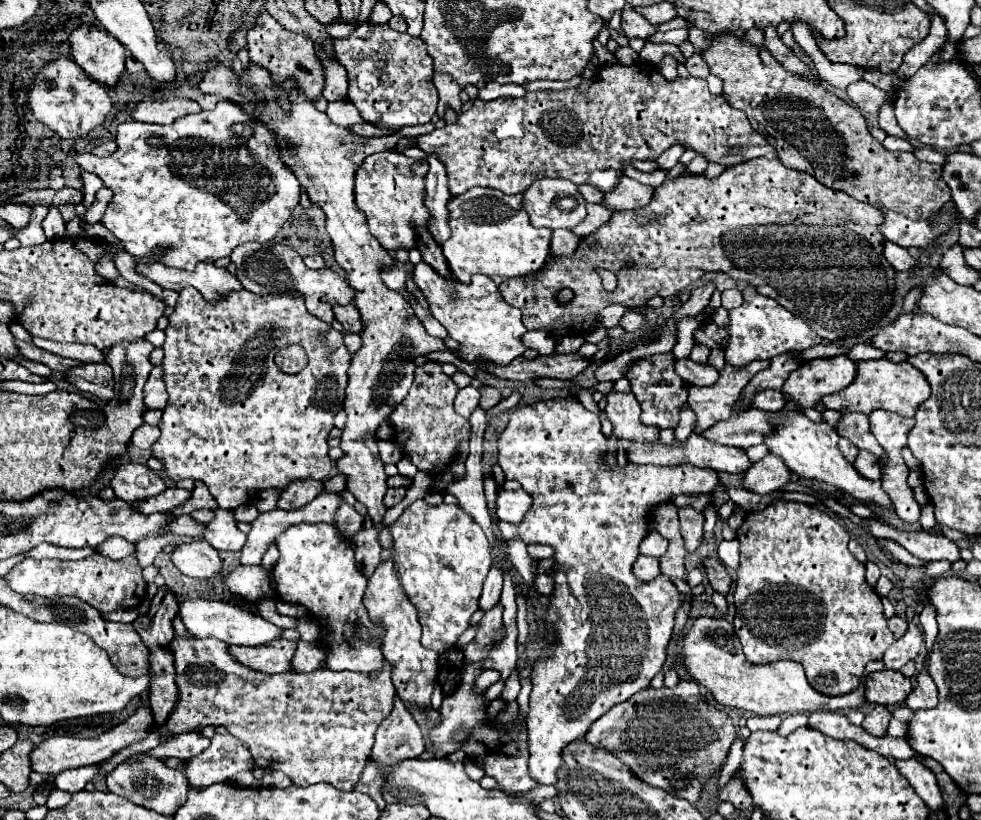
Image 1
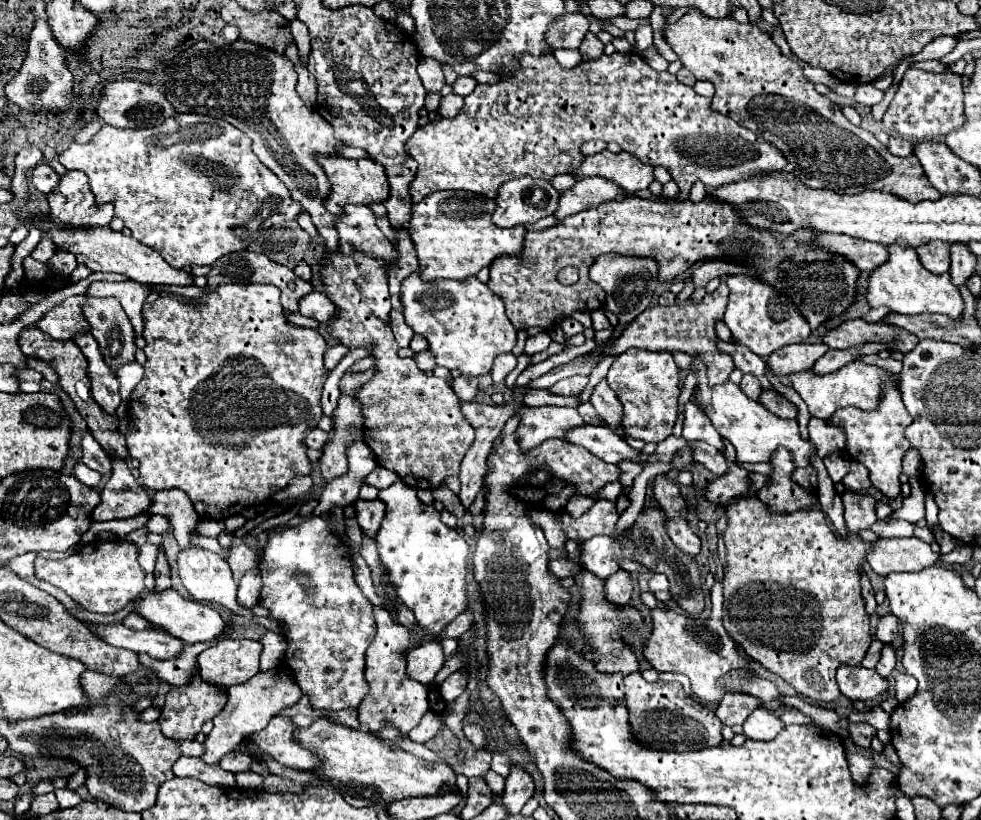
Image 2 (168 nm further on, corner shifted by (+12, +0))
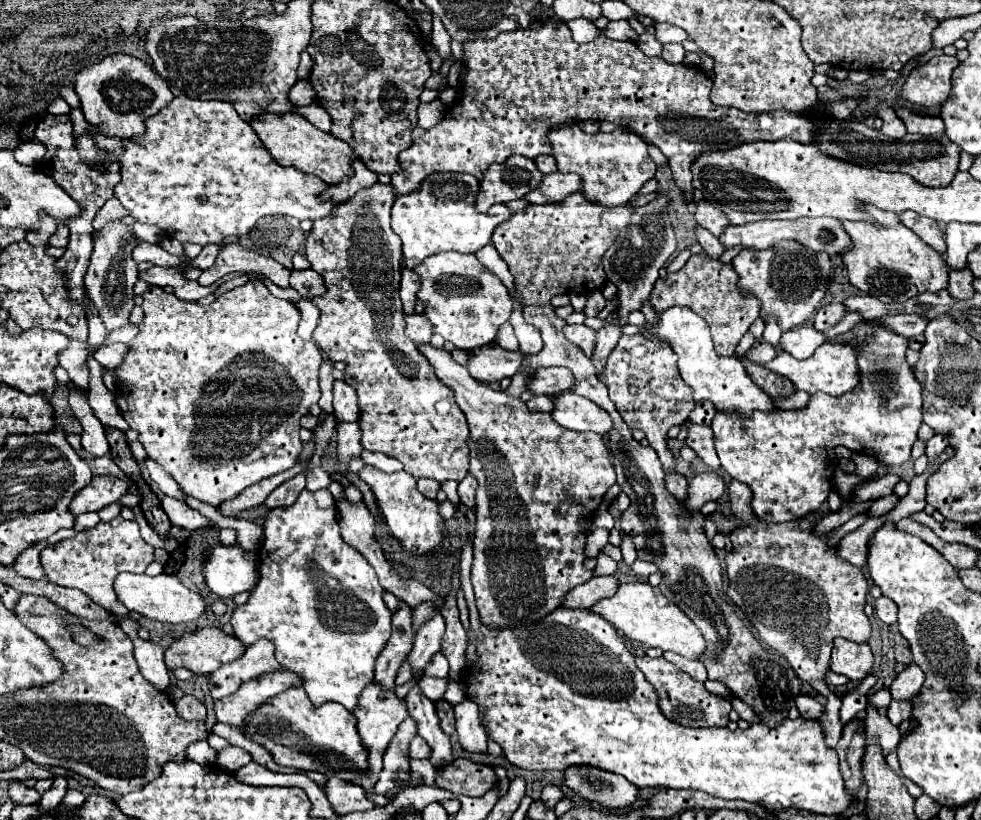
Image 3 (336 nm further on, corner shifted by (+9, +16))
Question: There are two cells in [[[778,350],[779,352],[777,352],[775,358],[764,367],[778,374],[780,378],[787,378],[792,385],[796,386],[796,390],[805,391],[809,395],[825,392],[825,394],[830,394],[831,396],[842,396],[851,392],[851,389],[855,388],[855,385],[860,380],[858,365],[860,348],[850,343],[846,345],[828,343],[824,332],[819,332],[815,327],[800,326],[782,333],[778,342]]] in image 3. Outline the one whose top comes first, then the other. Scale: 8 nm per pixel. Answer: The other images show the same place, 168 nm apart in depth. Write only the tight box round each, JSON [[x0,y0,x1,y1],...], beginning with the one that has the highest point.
[[778,326,826,360],[764,342,860,396]]

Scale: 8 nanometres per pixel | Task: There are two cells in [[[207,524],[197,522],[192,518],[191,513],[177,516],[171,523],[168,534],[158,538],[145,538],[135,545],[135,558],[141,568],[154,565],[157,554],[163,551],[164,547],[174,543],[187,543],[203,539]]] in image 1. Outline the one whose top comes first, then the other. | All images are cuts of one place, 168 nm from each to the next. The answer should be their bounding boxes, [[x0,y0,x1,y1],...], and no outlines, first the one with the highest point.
[[169,513,207,539],[134,532,198,569]]

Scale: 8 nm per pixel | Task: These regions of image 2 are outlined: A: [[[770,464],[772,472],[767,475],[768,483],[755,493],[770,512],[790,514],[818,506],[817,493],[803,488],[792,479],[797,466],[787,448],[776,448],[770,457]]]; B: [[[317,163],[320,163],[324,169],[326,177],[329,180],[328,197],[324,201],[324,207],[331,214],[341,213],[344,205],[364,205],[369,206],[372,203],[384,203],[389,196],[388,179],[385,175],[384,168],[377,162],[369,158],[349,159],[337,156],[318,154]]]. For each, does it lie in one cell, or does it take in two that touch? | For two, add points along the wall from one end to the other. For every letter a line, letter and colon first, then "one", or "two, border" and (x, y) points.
A: one
B: one

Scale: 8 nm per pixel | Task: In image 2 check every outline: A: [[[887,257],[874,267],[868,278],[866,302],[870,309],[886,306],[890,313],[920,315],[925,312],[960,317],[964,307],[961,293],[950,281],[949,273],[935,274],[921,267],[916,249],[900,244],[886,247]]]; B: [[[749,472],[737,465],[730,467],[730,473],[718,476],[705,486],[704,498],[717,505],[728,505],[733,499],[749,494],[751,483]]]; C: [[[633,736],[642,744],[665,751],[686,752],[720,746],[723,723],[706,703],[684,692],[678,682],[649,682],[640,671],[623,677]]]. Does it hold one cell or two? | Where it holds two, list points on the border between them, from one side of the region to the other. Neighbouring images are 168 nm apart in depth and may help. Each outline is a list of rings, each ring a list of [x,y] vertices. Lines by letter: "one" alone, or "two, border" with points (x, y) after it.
A: one
B: one
C: one

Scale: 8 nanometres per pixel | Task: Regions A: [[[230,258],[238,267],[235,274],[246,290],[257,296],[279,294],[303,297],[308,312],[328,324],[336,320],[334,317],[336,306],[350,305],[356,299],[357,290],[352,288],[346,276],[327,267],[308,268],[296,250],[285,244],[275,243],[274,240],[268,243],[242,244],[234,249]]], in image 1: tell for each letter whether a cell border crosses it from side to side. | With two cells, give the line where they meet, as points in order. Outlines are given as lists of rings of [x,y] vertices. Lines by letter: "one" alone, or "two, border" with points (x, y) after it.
A: one

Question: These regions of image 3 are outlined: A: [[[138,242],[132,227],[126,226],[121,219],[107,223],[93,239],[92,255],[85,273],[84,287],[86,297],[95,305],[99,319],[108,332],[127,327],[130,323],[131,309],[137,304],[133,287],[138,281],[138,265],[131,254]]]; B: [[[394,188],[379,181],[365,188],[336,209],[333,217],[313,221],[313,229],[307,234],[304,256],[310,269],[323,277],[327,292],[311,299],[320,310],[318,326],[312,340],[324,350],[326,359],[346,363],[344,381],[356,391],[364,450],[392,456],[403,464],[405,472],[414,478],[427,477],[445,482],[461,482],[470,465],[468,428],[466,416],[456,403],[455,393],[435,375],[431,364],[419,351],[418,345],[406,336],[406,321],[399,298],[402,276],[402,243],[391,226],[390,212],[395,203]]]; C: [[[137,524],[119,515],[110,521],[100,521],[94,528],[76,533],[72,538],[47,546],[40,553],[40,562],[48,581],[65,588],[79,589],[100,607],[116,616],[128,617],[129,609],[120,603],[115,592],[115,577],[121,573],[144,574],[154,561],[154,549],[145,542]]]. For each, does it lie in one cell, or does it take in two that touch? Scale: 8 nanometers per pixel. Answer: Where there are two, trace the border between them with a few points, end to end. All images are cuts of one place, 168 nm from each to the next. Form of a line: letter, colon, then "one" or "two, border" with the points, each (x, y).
A: one
B: one
C: one

